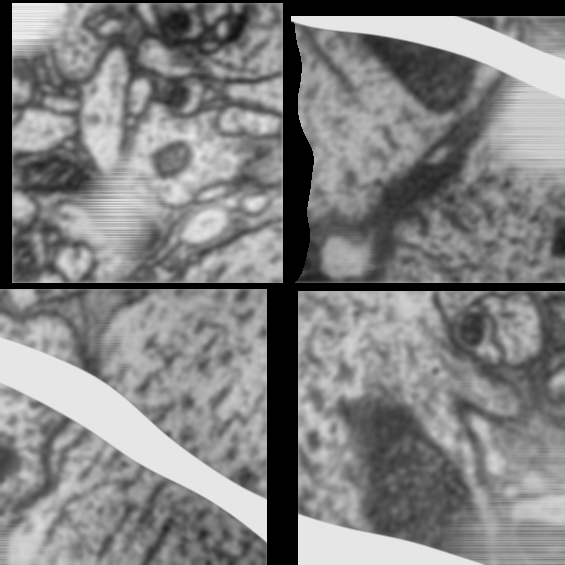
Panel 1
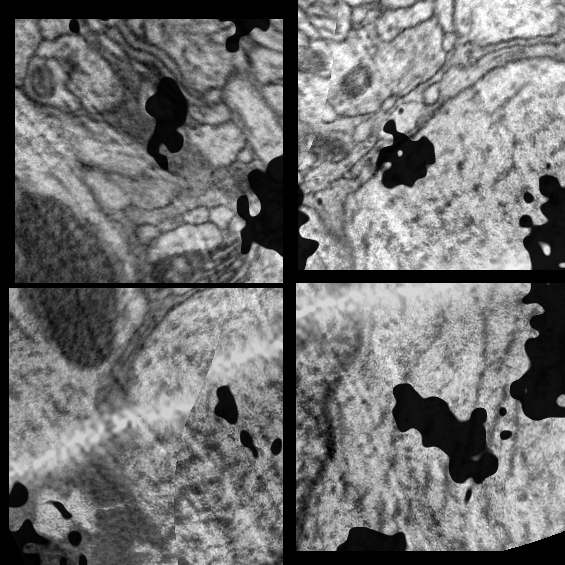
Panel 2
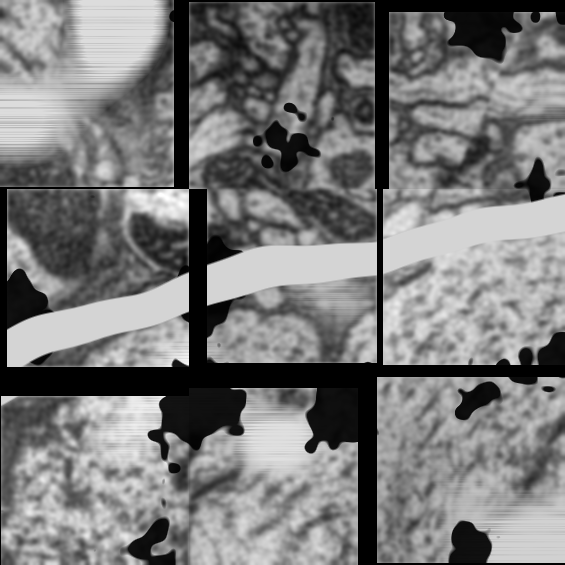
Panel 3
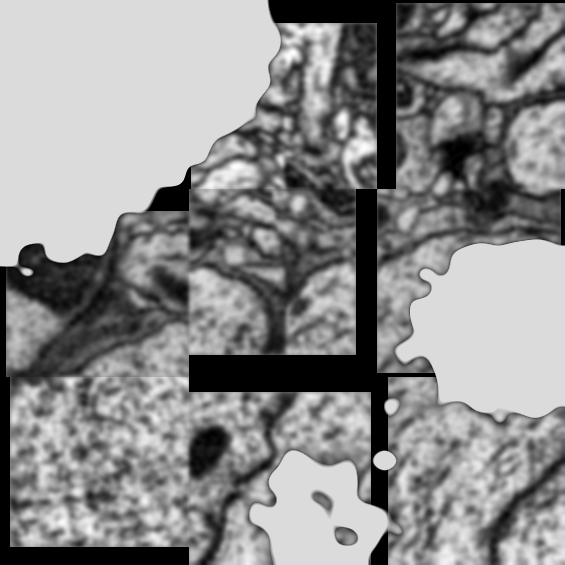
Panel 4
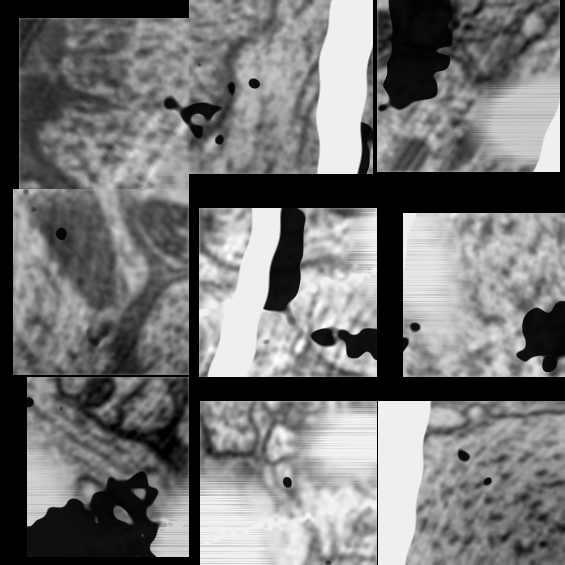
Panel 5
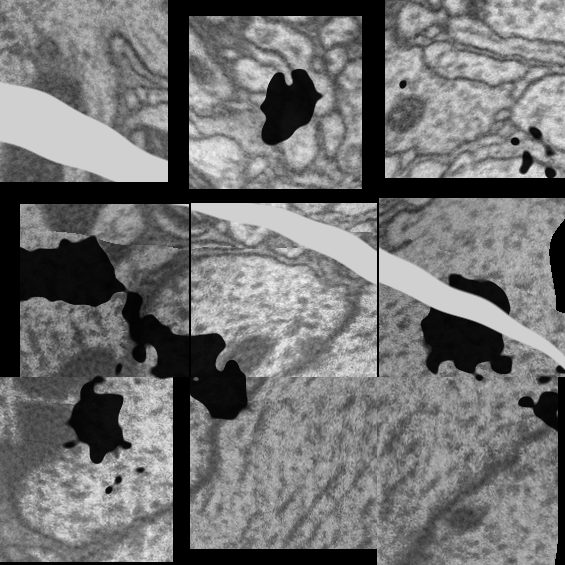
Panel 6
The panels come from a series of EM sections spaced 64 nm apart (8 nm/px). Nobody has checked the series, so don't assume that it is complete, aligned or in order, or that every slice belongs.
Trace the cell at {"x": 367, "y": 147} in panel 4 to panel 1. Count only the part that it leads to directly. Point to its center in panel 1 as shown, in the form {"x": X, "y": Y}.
{"x": 181, "y": 157}

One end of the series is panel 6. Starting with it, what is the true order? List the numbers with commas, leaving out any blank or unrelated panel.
6, 5, 2, 1, 3, 4

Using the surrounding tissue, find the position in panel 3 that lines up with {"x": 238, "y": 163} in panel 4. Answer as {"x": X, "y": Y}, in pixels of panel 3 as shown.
{"x": 213, "y": 122}

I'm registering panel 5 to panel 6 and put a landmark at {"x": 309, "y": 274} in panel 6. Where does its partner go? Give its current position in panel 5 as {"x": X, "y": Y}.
{"x": 455, "y": 63}

